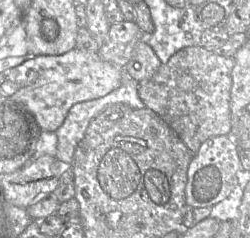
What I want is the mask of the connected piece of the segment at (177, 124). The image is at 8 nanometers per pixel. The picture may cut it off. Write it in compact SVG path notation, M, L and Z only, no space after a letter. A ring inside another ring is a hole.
M201 45L178 50L148 80L139 82L139 96L181 138L194 155L207 139L232 130L230 97L234 57L224 57Z

